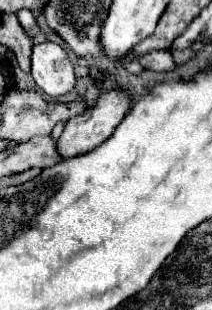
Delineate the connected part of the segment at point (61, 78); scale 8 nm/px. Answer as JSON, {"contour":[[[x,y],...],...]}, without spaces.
{"contour":[[[44,41],[34,47],[32,77],[36,85],[54,99],[70,93],[76,85],[74,65],[66,51],[54,41]]]}

